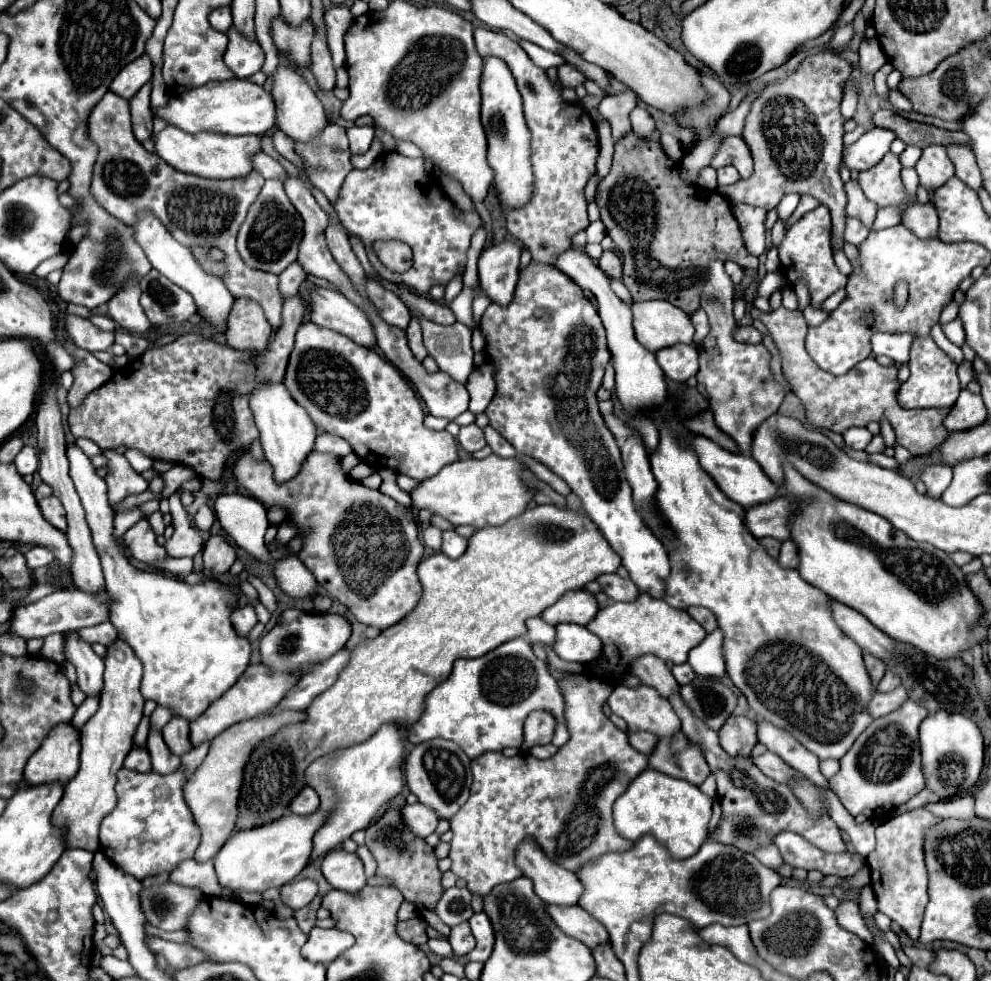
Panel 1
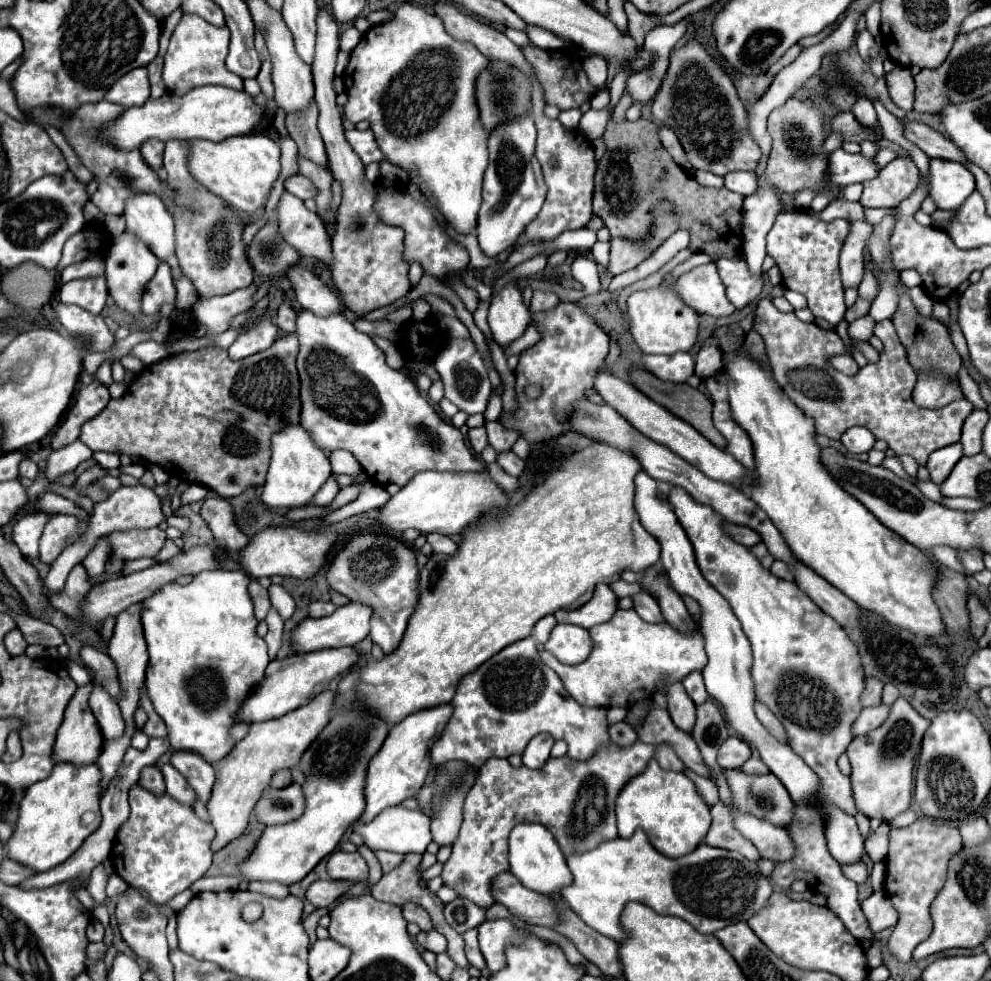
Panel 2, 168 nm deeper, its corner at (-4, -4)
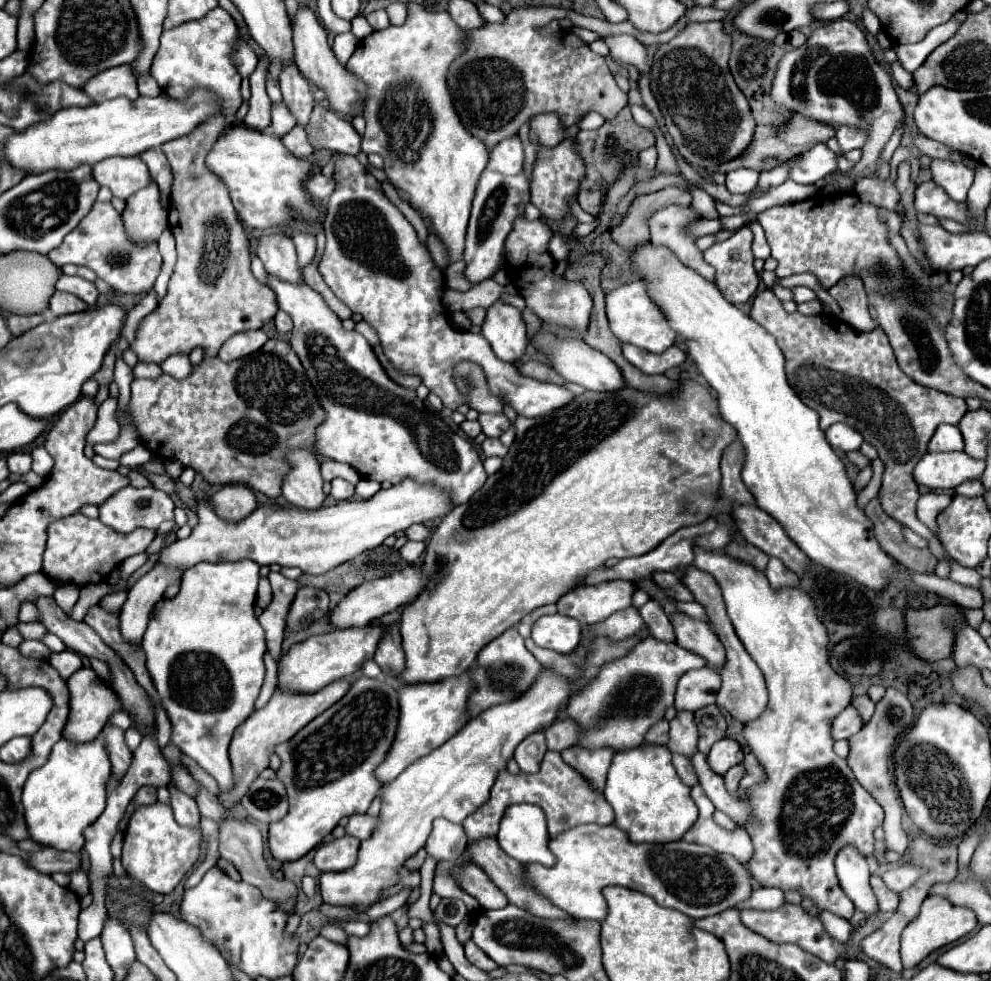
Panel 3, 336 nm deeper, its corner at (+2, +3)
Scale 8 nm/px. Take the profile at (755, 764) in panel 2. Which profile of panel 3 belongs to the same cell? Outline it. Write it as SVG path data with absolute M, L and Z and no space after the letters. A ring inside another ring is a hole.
M736 764L734 768L730 768L730 770L724 774L724 784L726 784L726 790L728 790L732 796L736 796L736 792L738 792L738 782L740 782L742 774L744 774L742 764Z

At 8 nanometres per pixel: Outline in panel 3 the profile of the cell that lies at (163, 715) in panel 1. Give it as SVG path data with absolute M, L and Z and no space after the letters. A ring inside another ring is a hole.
M76 872L72 876L72 882L70 882L70 890L72 890L78 896L84 896L90 892L90 882L88 882L88 876L86 872Z

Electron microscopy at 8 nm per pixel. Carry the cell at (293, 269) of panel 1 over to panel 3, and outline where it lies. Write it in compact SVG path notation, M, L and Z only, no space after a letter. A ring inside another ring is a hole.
M278 310L276 318L274 318L274 324L276 324L276 332L278 332L280 336L286 336L286 334L292 330L292 320L290 320L290 316L288 316L286 312L282 312L282 310Z

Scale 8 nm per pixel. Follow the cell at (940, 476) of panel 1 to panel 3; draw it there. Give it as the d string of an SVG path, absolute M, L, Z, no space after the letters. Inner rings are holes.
M940 424L928 444L930 452L950 452L950 450L962 450L962 448L964 448L962 434L958 426L952 426L952 424Z

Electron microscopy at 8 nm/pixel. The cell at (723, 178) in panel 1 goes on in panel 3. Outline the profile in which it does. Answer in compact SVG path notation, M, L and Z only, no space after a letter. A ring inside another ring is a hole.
M740 168L740 170L732 170L726 174L726 188L732 194L748 194L756 188L756 184L758 184L758 172L756 170Z

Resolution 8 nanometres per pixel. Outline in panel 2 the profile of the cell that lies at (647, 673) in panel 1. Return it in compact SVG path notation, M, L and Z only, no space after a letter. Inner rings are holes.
M674 681L666 689L666 699L668 699L668 713L674 725L684 731L692 731L692 723L696 721L696 705L692 703L692 699L688 699L680 681Z

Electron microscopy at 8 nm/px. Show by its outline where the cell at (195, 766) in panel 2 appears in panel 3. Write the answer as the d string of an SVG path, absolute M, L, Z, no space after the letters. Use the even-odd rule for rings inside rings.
M200 788L196 802L198 802L200 814L206 818L212 818L220 826L220 856L230 860L238 868L244 882L256 886L264 898L278 902L284 912L292 914L296 908L296 902L298 902L298 886L292 880L276 880L274 878L274 872L268 868L266 858L264 858L264 846L262 846L260 830L252 822L244 824L244 822L228 818L228 808L214 794L210 794L206 788Z

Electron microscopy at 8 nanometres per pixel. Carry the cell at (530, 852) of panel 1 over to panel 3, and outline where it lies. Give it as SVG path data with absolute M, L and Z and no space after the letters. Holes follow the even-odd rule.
M512 804L506 808L500 830L498 842L502 850L516 858L520 864L538 862L544 866L554 864L554 854L548 848L548 830L544 812L540 806L534 804Z

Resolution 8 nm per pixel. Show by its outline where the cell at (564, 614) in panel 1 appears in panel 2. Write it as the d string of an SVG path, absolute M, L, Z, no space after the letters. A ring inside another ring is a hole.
M600 583L594 589L594 595L588 603L584 603L582 607L578 607L574 611L556 611L554 617L558 623L572 623L572 625L590 629L598 623L608 621L616 613L616 609L618 609L616 601L618 601L618 597L610 591L610 587Z

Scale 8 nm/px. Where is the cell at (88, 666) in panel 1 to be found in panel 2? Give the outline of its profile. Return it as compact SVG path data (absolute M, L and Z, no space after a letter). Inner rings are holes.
M92 681L92 693L88 703L94 717L98 719L104 739L120 737L124 731L124 719L120 715L120 707L116 707L116 701L110 697L110 693L96 681Z

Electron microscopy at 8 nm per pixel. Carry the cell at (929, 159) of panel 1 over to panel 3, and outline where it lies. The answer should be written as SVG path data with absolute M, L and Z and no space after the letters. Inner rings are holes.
M932 160L932 178L936 184L942 184L942 188L946 190L946 194L952 200L964 202L970 186L972 186L974 172L962 162Z

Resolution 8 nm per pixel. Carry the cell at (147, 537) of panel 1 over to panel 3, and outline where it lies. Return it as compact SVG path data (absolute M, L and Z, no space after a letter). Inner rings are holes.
M74 514L50 526L42 572L52 582L60 582L60 584L86 586L86 584L108 582L110 572L118 568L126 558L144 552L148 544L154 540L154 536L156 532L150 532L144 528L138 532L132 532L130 536L116 536L116 532L106 528L100 520L92 520L84 514Z

